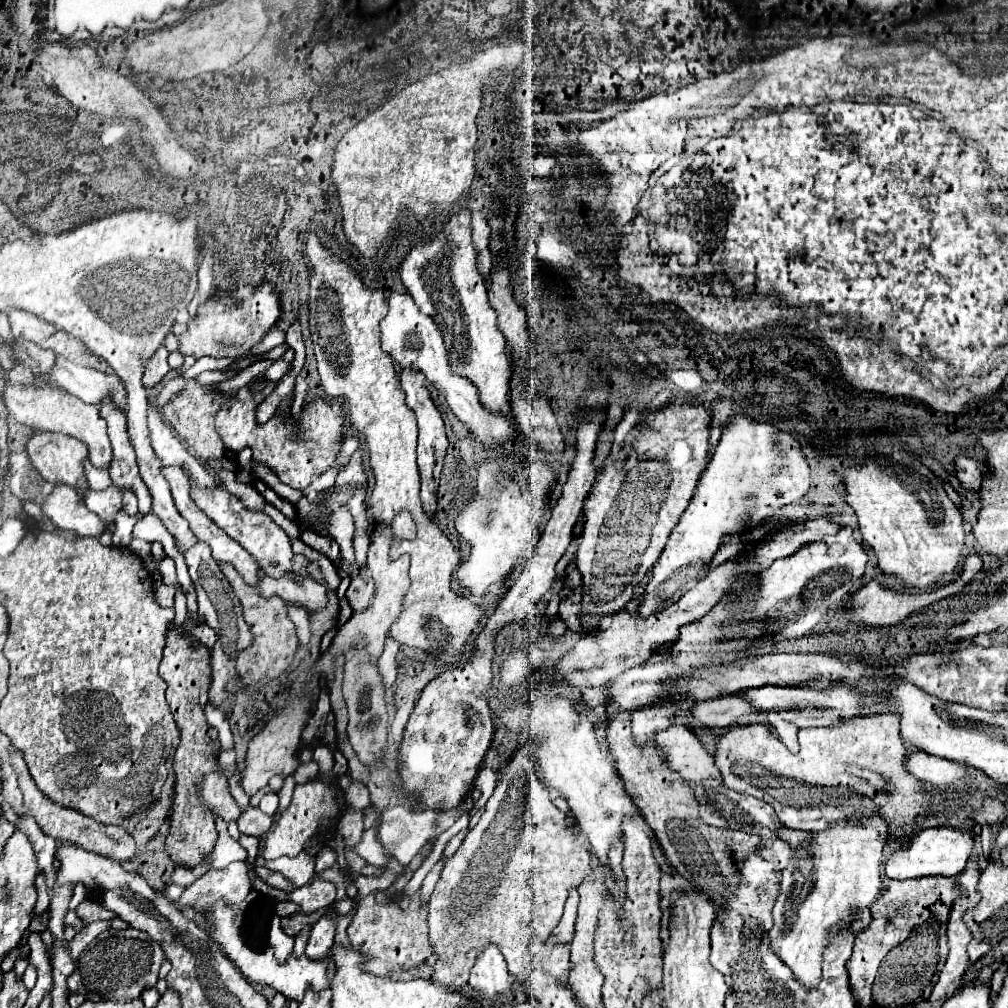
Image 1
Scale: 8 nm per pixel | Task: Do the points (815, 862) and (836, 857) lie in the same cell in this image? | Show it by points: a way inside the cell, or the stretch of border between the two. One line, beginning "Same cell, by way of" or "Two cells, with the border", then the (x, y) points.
Same cell, by way of (825, 863)

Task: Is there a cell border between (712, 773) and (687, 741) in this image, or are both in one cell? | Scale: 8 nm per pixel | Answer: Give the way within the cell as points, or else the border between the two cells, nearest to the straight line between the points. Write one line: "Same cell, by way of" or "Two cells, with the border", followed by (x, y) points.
Same cell, by way of (698, 757)

